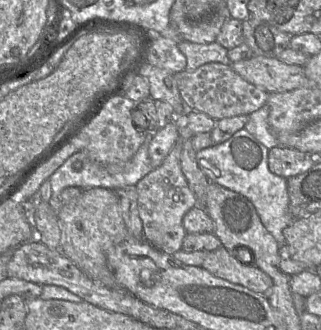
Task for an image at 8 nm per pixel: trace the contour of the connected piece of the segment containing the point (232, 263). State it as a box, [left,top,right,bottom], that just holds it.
[202,246,272,294]

